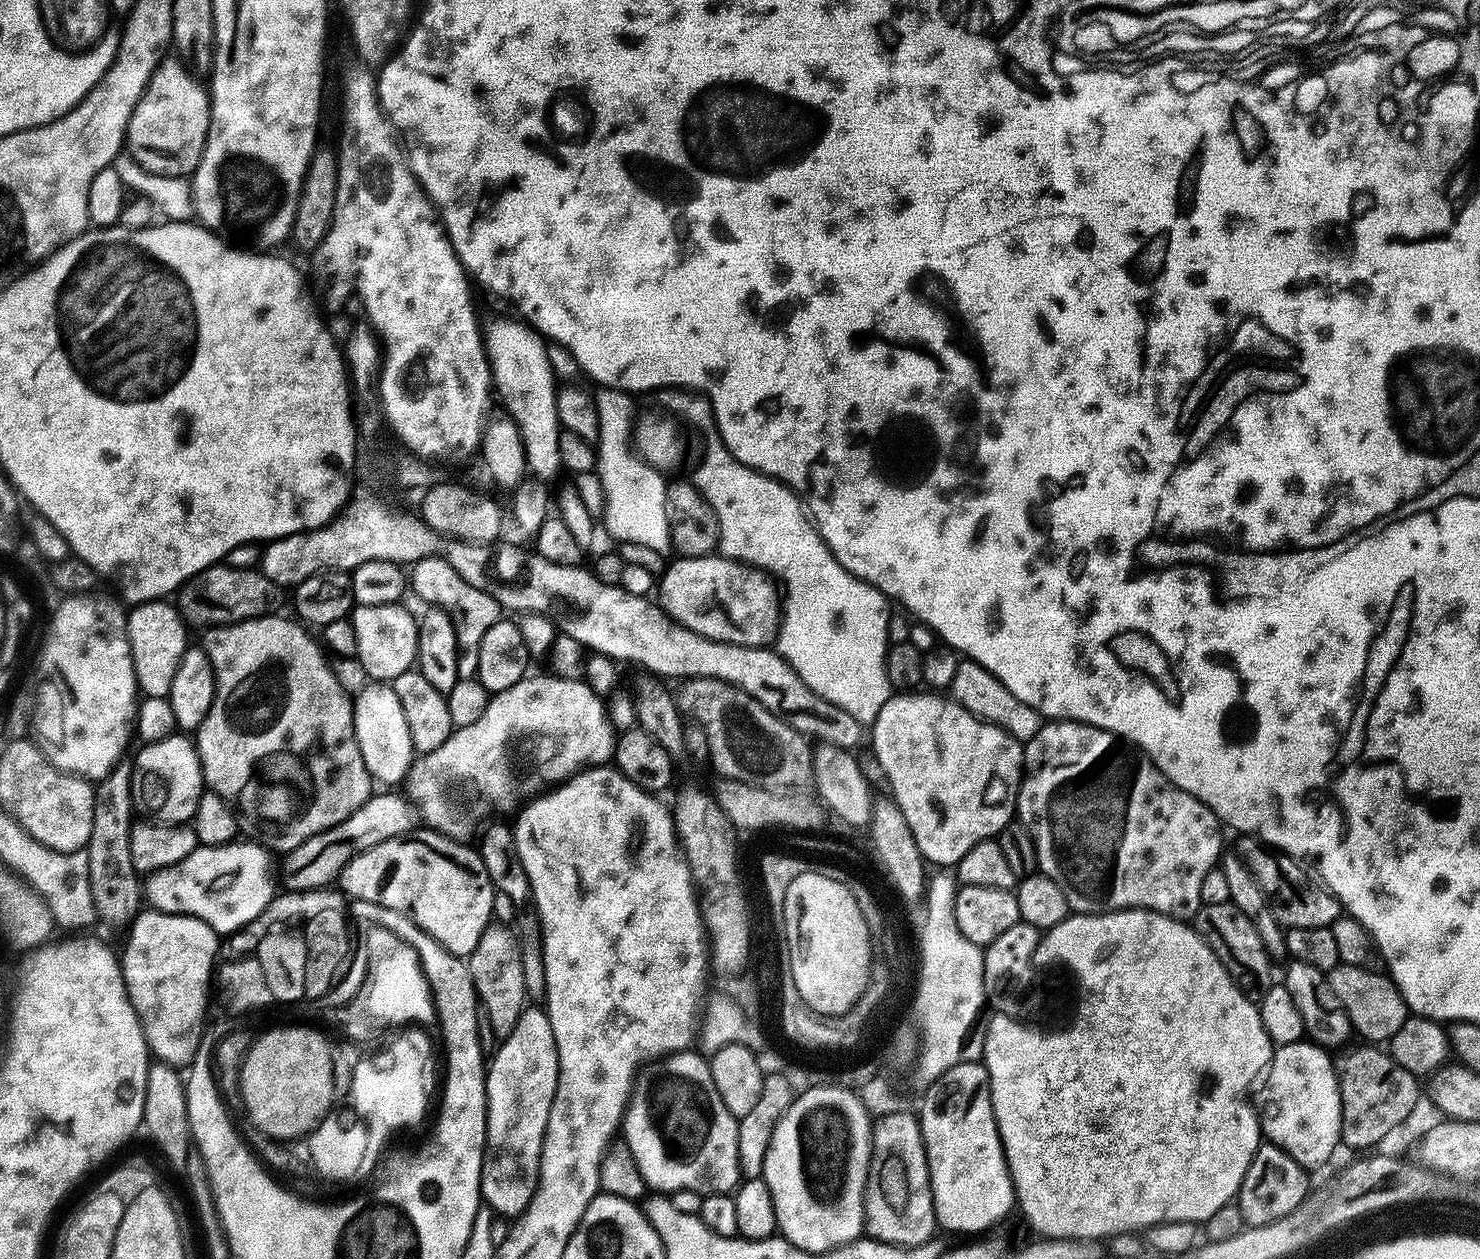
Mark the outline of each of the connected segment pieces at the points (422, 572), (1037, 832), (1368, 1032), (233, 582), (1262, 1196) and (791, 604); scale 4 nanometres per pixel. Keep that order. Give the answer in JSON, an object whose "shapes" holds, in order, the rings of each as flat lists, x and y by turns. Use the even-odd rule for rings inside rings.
{"shapes":[[[443,555,424,556,415,561,410,568,410,588,425,600,425,605,440,608,452,619,456,649,460,652,458,677,461,680,473,679,476,676,478,650,482,646,482,638,486,638,486,630,490,630,490,626,502,619,499,602,492,596,491,591,466,582]],[[1048,722,1040,727,1038,734,1034,734,1032,740,1023,745,1023,749,1024,771,1018,797,1018,819,1020,823,1028,827,1028,832,1032,835,1032,841,1036,847,1035,863,1039,871,1054,882,1058,882,1062,894,1066,894,1069,909,1076,914,1099,914,1143,908,1150,912,1160,912,1174,920,1191,921,1200,909,1202,882,1206,874,1210,874,1210,870,1217,867,1222,856,1222,851,1220,852,1222,824,1216,815,1198,798,1174,786,1147,756,1133,750,1127,743,1121,742,1113,732,1103,732,1101,728,1092,728,1089,724]],[[1340,964,1326,979,1335,1001,1352,1023,1353,1033,1368,1042,1389,1042,1400,1031,1402,1024,1410,1017,1410,1009,1402,994,1387,975,1378,976,1369,967,1359,968]],[[223,562,211,564,196,576,191,576,178,589,178,611,189,625,219,626,241,624,244,620,257,621,262,616,276,614,284,604,285,589,270,582,266,574,253,568,231,568]],[[1261,1143,1242,1178,1238,1193,1238,1203,1245,1225,1262,1227,1288,1216,1308,1196,1308,1176,1305,1168,1294,1158,1290,1158,1290,1154,1283,1152,1278,1145]],[[723,440,712,444,707,455,713,472,716,472,716,496,720,496,720,504,716,504,713,509,720,523,719,551,727,559,744,566,751,566,768,574,773,572,784,583,782,619,774,641,775,651,796,671,798,678,802,678,802,682,806,682,806,686,814,690,814,694,846,710,846,714,856,720,875,721,876,715,894,692,884,665,884,655,890,647,888,597,873,584,859,580,847,572,836,561,836,556,824,545,824,540,810,519,801,497,791,488,773,480,771,476,761,476,759,472,738,463,724,447],[728,472,736,472,736,476,732,476,732,484,728,484]]]}

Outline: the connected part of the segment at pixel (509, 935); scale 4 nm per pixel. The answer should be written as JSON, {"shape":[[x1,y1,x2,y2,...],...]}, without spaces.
{"shape":[[489,923,478,946,474,946,471,956,467,957,466,963,483,1008,482,1016,486,1021,487,1031,489,1028,496,1035,497,1041,506,1039,526,1007,521,937,507,924]]}

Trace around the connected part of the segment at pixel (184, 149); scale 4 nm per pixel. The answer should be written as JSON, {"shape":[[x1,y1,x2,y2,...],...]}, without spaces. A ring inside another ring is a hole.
{"shape":[[161,59,156,69,154,69,148,84,145,87,144,93,141,94,140,101,137,102,135,110,133,110,132,117,129,120,127,137,126,137,126,148,130,153,131,157,137,161,148,172,153,172,154,175,172,176,172,177,183,177,188,178,195,173,197,166,200,164,200,159,204,153,204,144,208,141,208,125,210,123,210,96,204,88,195,80,194,77,188,73,188,68,180,60,166,60]]}

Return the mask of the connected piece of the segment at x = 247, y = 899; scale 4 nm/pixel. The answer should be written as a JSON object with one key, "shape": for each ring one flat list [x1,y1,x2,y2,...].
{"shape":[[219,844,213,848,198,846,182,862,153,873,147,877,146,900,157,912,169,912,175,916,193,916,206,922,218,934,233,934,247,929,252,920,261,916,274,897,272,891,272,860,260,844]]}

